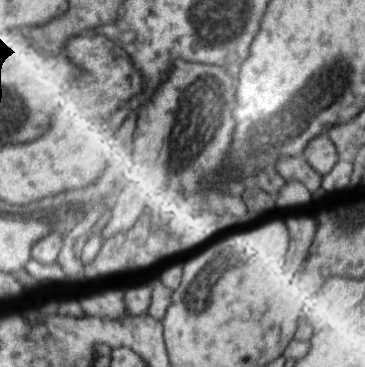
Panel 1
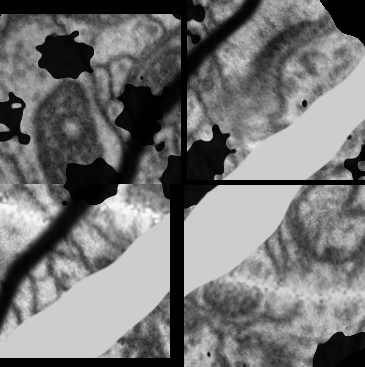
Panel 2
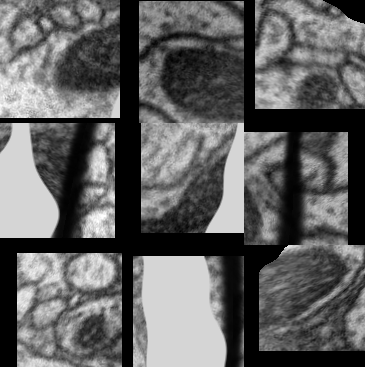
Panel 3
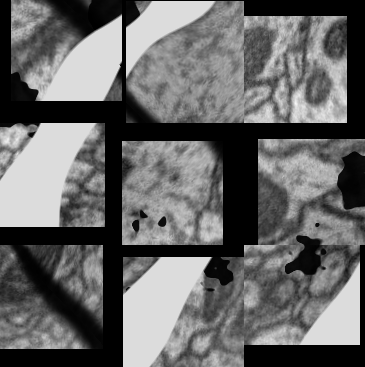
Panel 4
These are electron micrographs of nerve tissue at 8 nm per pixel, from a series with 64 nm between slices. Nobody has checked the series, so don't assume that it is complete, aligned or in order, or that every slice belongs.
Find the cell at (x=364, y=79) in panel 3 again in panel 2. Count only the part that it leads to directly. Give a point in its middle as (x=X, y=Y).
(x=133, y=36)

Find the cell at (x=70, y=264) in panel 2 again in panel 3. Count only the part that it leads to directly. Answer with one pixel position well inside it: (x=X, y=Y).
(x=27, y=32)

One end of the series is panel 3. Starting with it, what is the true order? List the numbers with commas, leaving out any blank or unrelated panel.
3, 4, 1, 2

